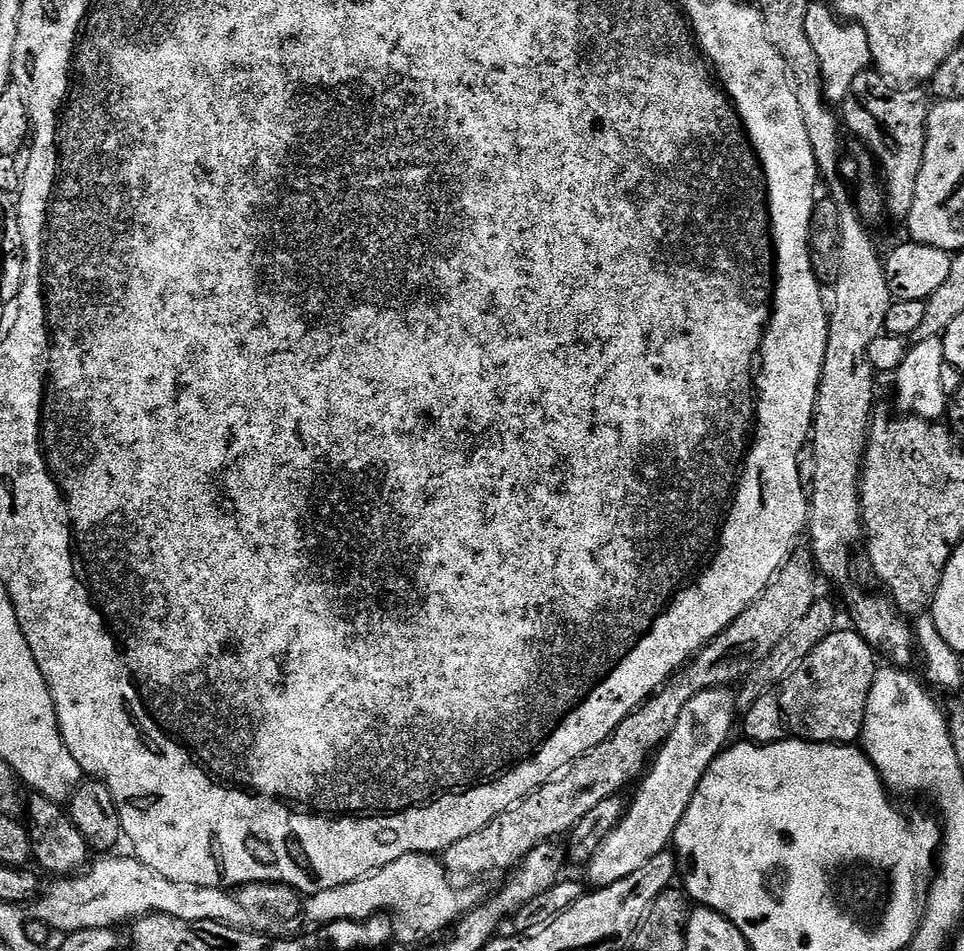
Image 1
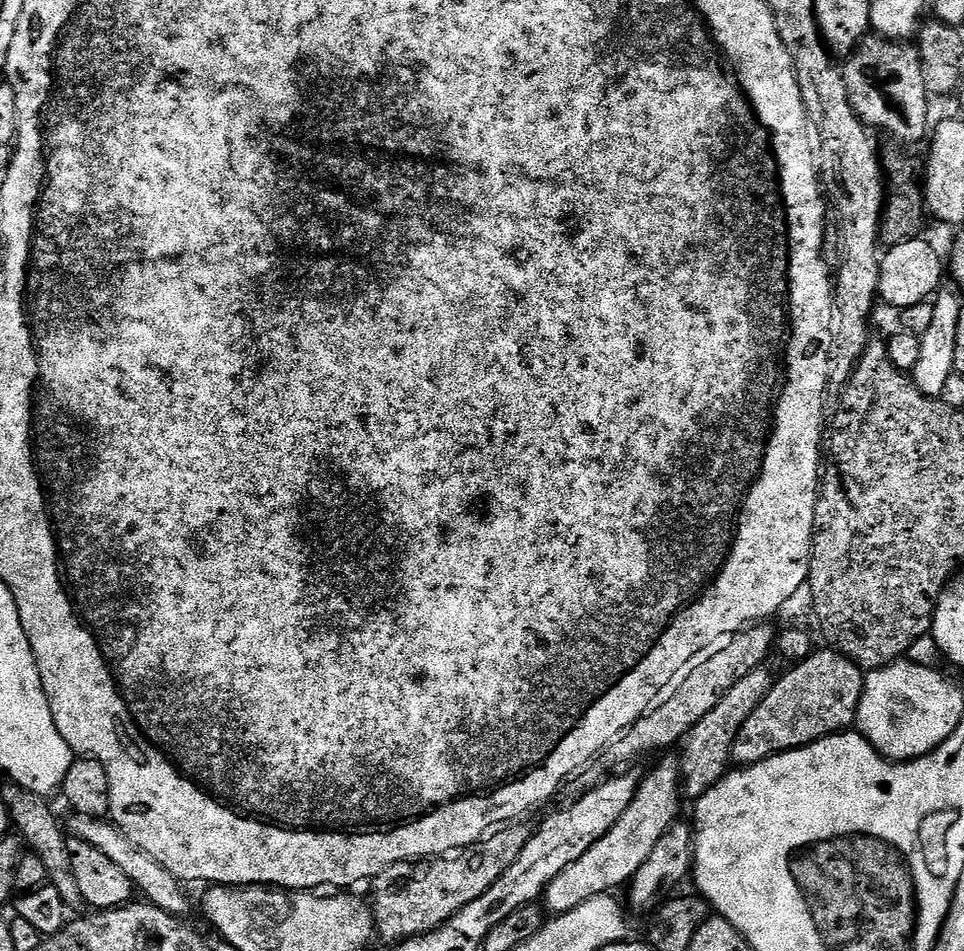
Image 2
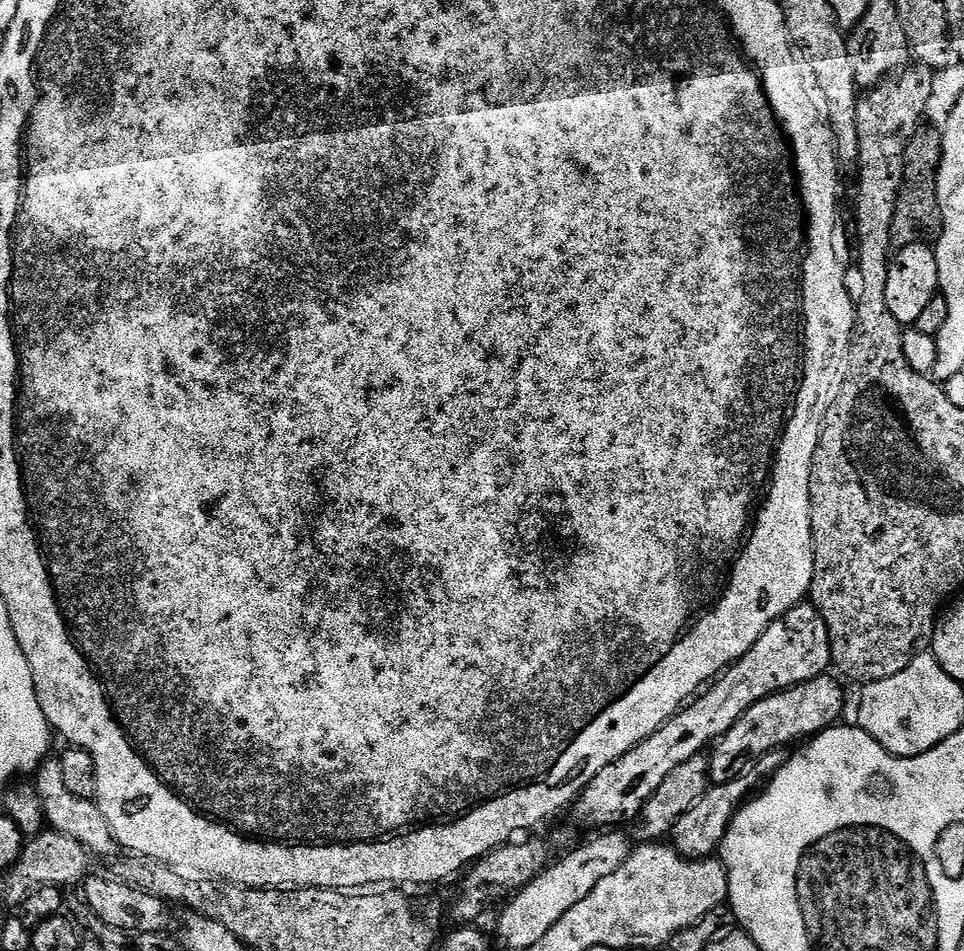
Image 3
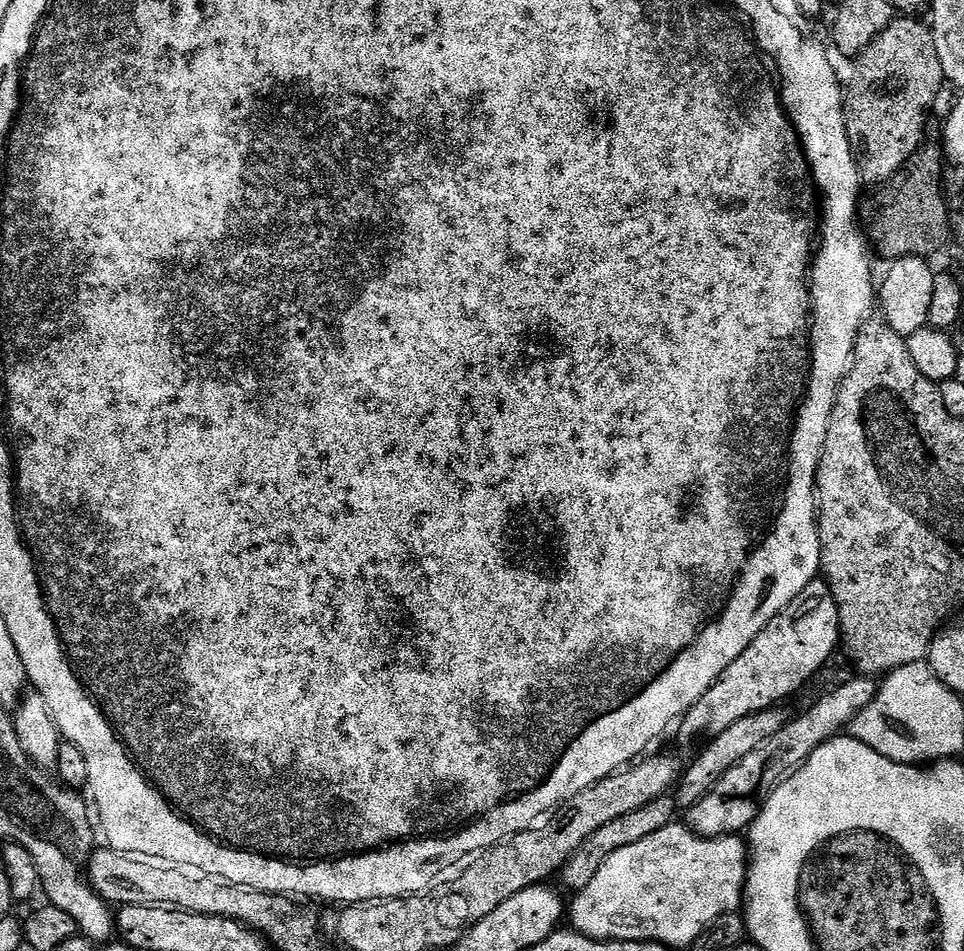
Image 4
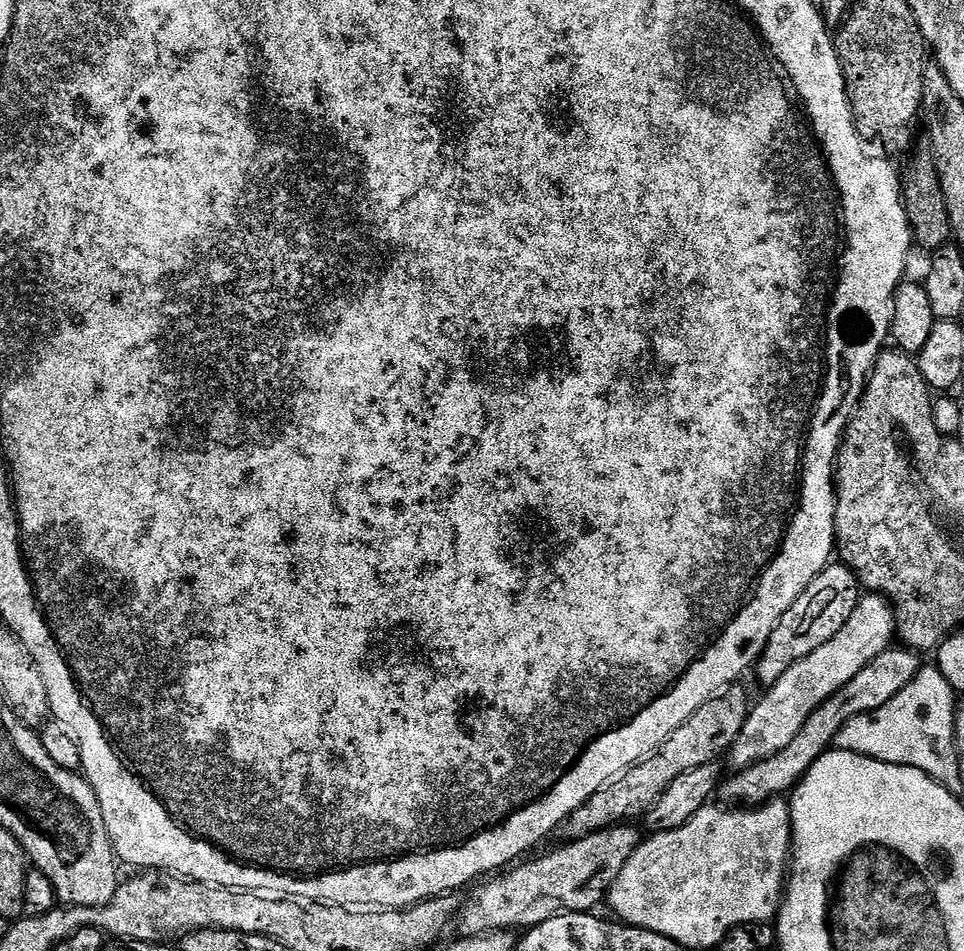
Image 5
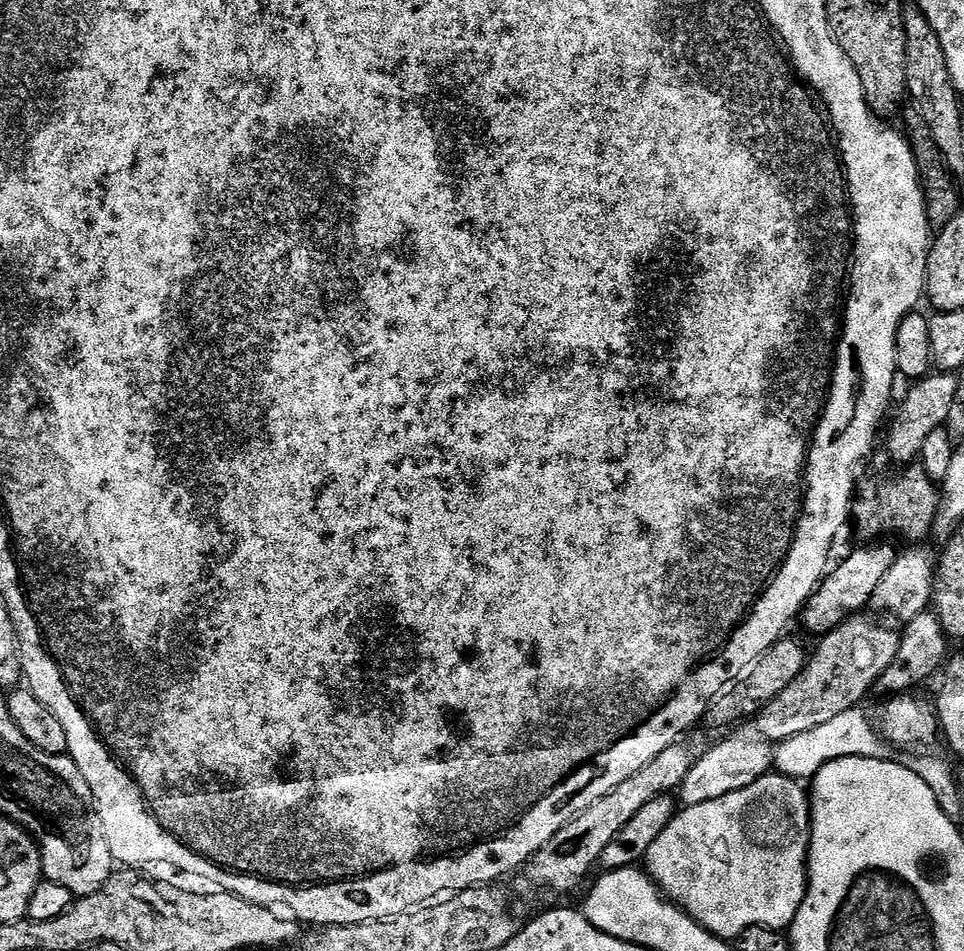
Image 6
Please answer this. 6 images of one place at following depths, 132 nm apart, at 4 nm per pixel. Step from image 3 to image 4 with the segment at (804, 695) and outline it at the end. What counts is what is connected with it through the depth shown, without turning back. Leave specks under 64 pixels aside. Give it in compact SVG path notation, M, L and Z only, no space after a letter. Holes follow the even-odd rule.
M777 706L762 710L758 714L750 714L738 722L734 722L734 726L722 730L722 734L711 737L703 745L703 747L705 746L704 752L698 753L696 761L693 764L689 763L681 775L679 785L674 792L679 807L687 810L694 806L694 802L706 798L706 794L710 794L710 790L714 790L716 783L727 772L734 770L734 766L738 766L738 762L742 762L742 758L754 754L754 750L758 750L758 746L770 742L774 738L774 734L782 731L786 723L784 710L783 707Z

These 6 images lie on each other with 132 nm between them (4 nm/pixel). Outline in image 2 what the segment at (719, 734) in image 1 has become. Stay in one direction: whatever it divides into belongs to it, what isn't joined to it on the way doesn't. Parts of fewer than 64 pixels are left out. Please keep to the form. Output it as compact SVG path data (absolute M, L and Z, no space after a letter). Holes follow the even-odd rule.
M672 754L664 758L649 776L645 775L641 779L634 802L626 806L626 814L618 818L616 825L601 840L594 842L594 846L590 846L590 850L586 850L578 862L570 862L570 866L566 866L566 870L562 870L562 874L550 882L542 897L543 907L549 913L569 912L590 898L615 893L615 888L623 889L640 869L642 862L650 858L654 846L658 846L658 838L662 838L662 834L666 834L666 830L677 823L679 816L676 815L680 812L682 801L680 761Z

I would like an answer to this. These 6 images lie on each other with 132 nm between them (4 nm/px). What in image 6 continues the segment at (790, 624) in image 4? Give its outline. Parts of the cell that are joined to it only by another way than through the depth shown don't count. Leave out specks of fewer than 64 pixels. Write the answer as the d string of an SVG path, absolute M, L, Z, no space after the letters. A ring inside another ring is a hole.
M872 542L867 546L860 546L864 548L854 549L837 568L835 565L821 579L812 597L804 605L802 621L804 620L806 631L820 632L819 634L833 632L845 620L871 605L874 590L878 590L882 577L885 576L886 570L890 570L890 566L894 566L898 555L897 549L894 550L884 543L888 542Z

